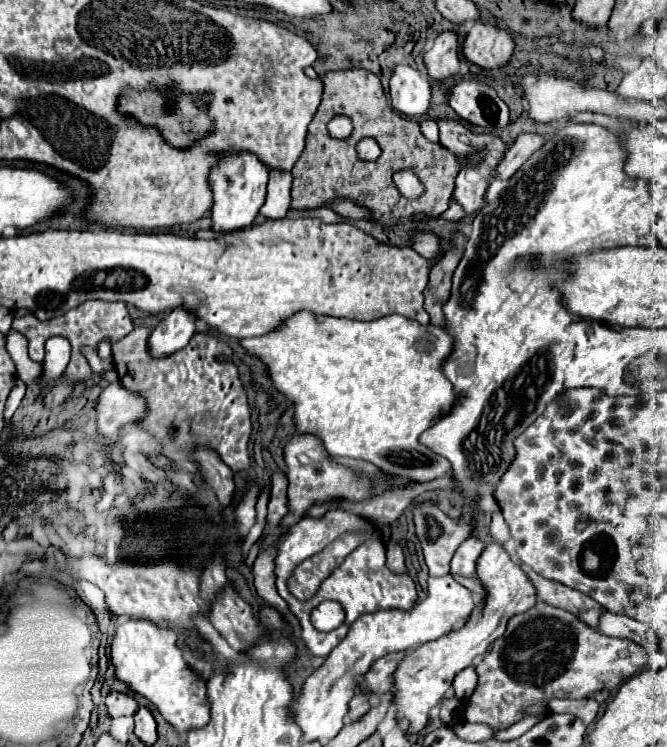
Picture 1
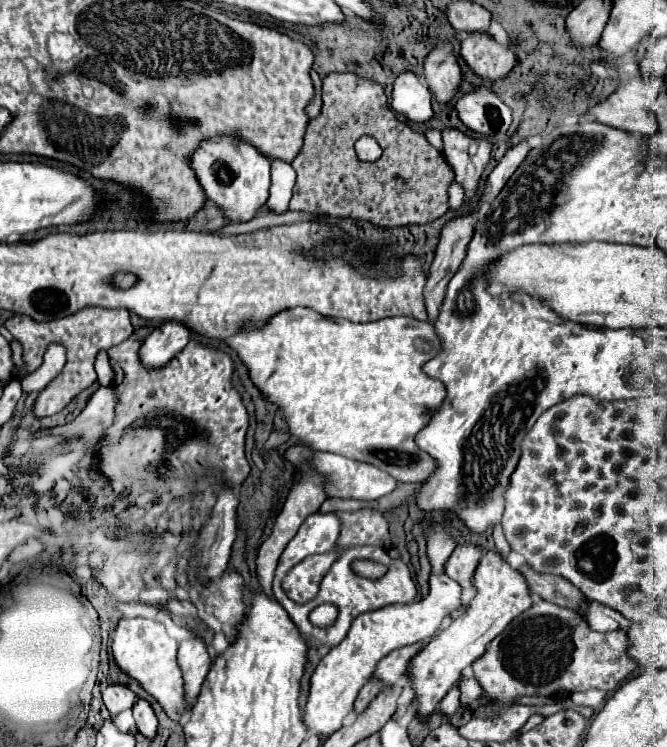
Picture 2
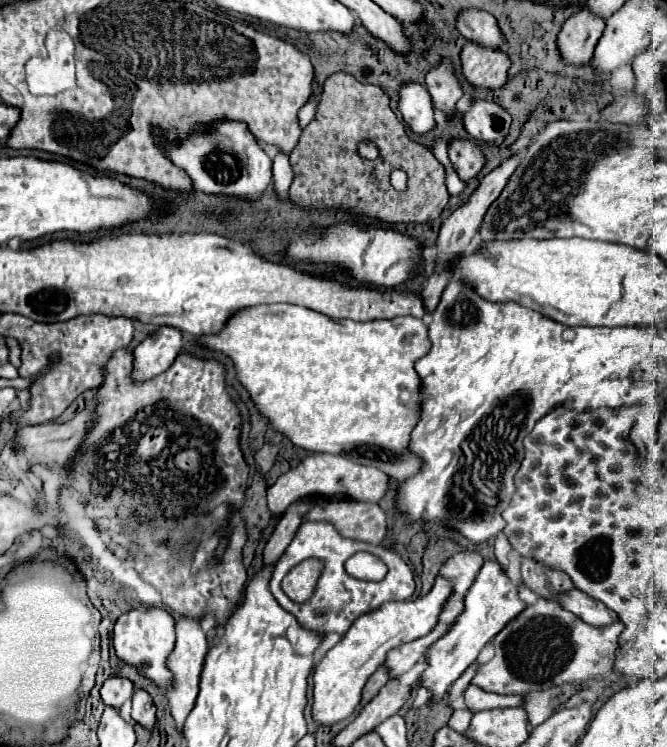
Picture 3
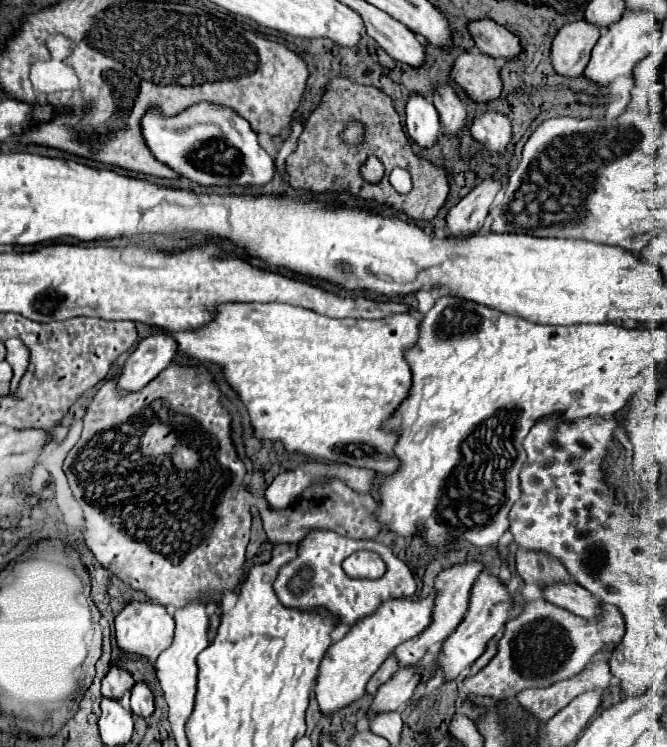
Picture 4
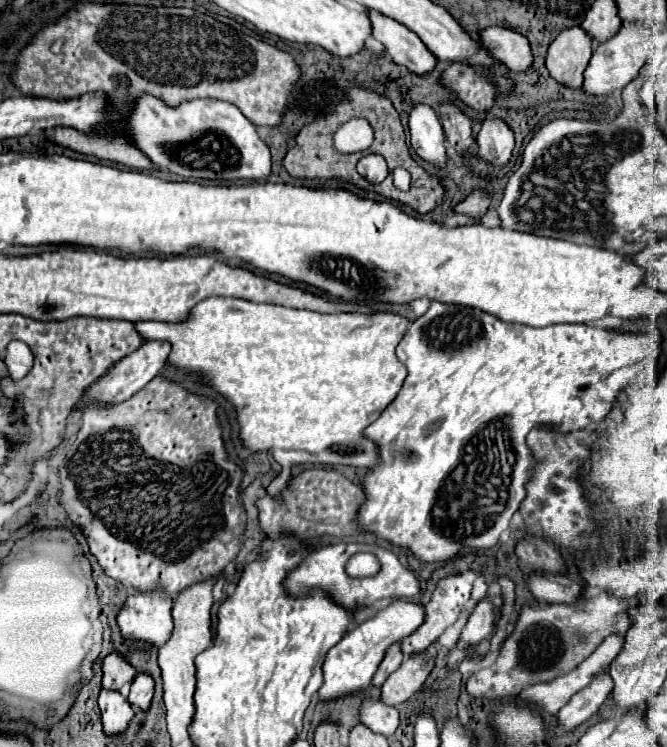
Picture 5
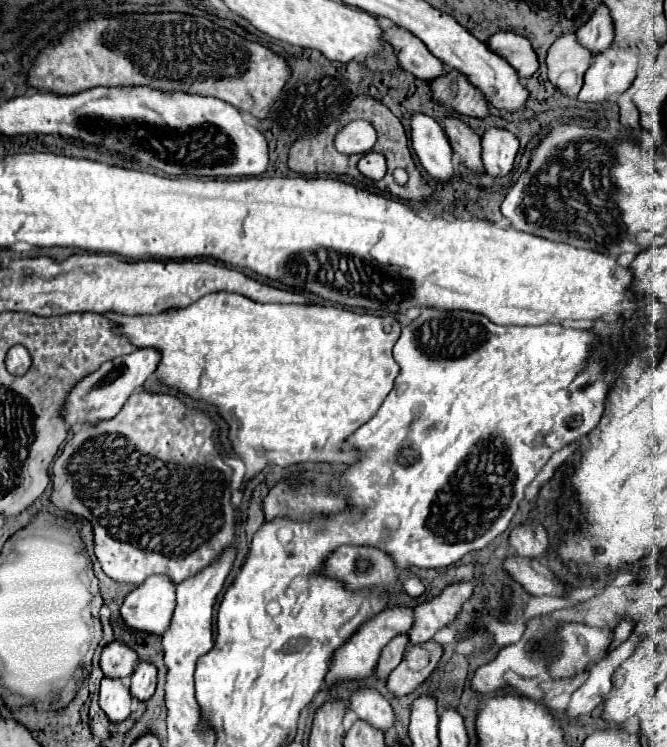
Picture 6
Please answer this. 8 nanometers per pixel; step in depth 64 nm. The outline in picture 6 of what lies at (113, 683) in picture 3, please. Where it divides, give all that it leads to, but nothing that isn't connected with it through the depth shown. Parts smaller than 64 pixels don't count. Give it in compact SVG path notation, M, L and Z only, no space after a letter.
M114 640L102 650L100 666L106 678L120 678L120 680L128 678L132 676L132 670L136 670L136 664L138 664L136 652L118 640Z

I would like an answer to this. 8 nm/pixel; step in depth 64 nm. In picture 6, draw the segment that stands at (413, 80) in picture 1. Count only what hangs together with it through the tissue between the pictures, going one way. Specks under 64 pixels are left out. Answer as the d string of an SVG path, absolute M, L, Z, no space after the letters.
M422 112L412 116L410 140L418 160L432 178L438 178L440 182L452 178L452 148L442 126L432 116Z

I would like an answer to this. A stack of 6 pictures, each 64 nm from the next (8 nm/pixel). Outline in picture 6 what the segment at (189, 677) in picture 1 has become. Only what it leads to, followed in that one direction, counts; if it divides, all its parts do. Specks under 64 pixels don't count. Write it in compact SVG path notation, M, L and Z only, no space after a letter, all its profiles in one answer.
M150 576L140 588L130 592L120 608L120 616L124 624L134 630L134 632L144 632L144 634L156 634L164 636L168 630L168 624L172 620L172 612L176 606L176 586L170 582L166 576Z

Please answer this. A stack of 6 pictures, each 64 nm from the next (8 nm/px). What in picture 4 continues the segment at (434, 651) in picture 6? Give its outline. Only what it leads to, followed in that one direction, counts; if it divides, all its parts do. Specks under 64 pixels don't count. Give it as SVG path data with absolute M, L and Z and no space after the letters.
M400 668L386 684L382 684L366 712L366 718L372 714L394 712L402 708L414 694L420 676L412 676L412 668Z

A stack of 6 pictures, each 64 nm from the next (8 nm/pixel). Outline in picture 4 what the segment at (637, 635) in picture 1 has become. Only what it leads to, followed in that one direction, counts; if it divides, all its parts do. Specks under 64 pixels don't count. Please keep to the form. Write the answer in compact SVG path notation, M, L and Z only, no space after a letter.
M576 582L546 586L542 590L542 596L548 602L552 602L552 604L556 604L556 606L560 606L560 608L576 614L576 616L584 616L588 620L602 614L600 600L596 600L586 588L578 586Z

